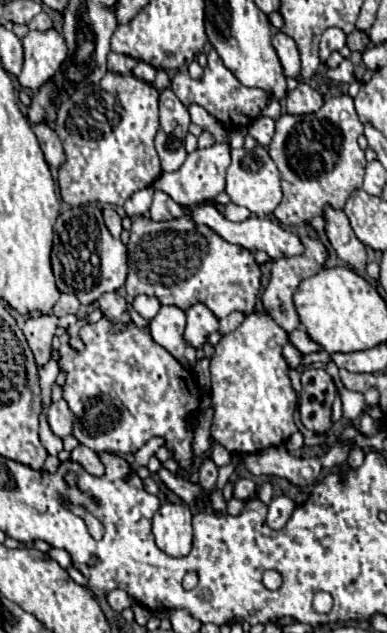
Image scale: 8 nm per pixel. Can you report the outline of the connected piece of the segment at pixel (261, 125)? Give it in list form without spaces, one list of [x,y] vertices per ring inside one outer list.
[[[262,116],[258,120],[254,120],[250,126],[248,126],[248,134],[262,146],[268,146],[272,136],[274,136],[274,120],[268,118],[268,116]]]

